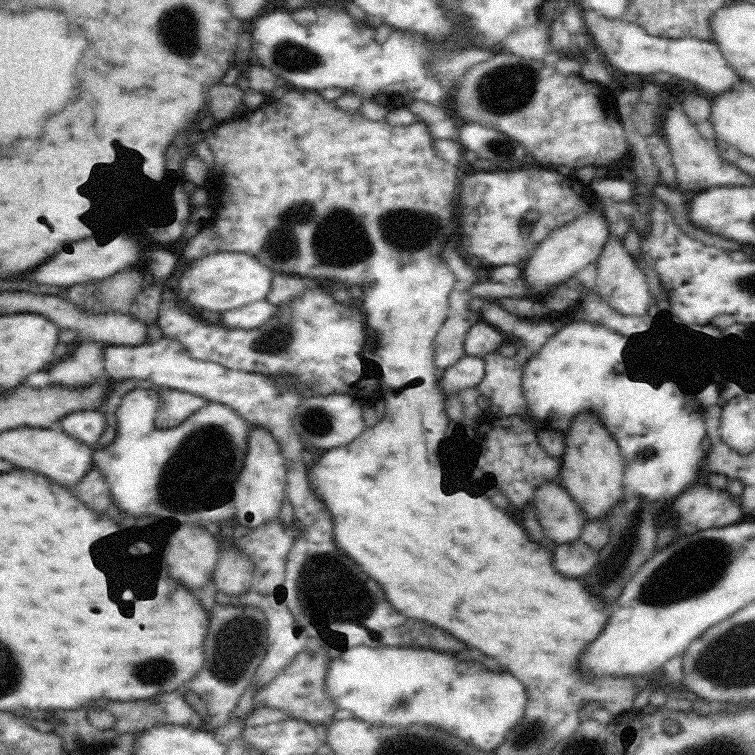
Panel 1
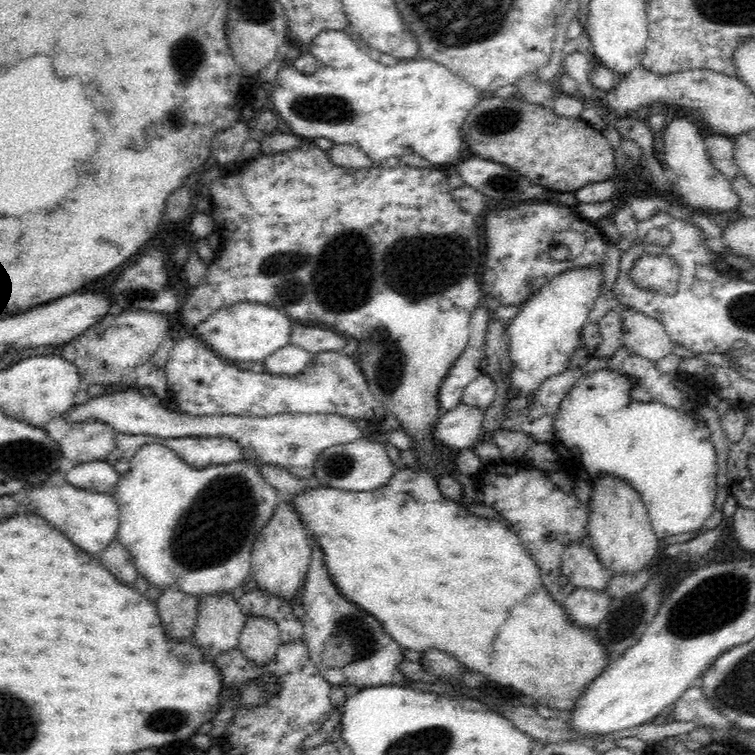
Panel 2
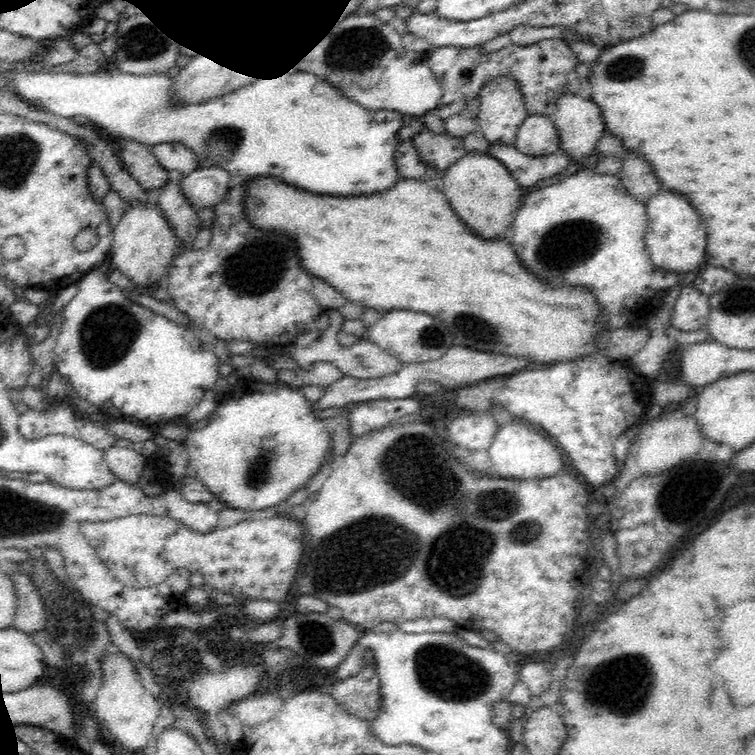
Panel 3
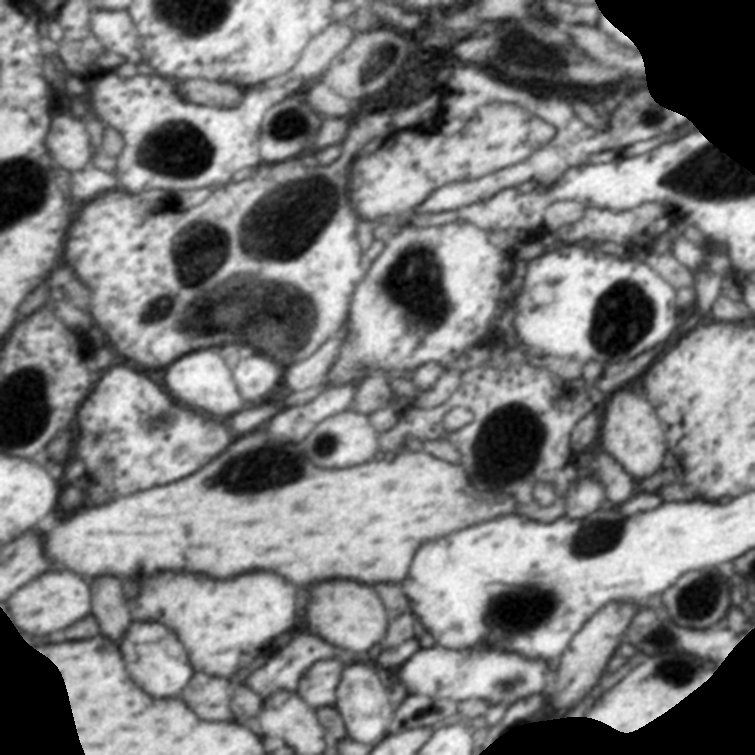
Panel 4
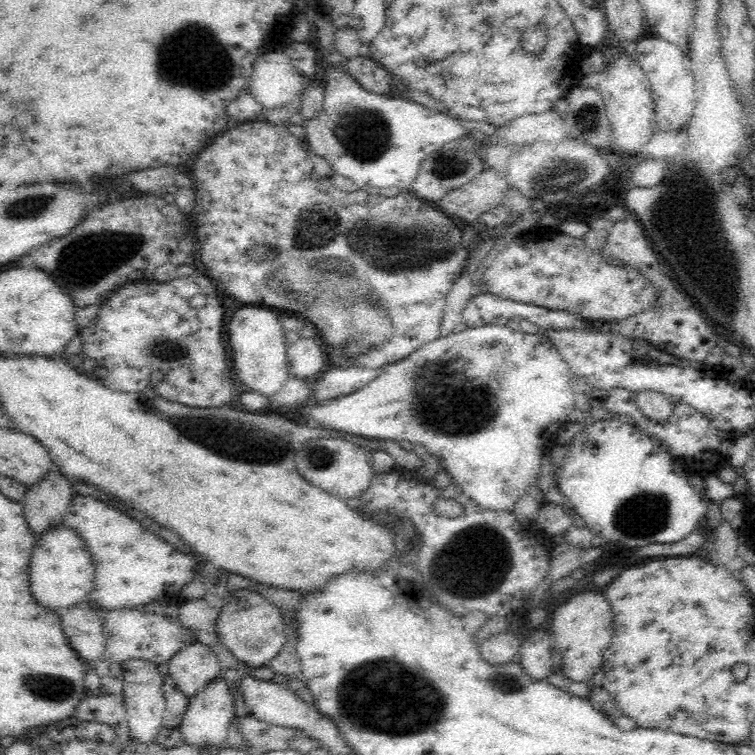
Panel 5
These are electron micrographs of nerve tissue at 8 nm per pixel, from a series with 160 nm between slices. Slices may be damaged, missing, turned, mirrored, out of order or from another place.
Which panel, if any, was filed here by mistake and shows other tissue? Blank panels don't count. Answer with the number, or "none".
none

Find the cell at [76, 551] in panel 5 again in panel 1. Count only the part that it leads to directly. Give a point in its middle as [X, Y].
[62, 459]

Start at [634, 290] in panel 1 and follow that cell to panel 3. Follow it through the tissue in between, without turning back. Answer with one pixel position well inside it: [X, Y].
[126, 464]

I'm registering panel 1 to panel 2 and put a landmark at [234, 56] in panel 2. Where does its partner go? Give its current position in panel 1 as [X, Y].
[232, 11]

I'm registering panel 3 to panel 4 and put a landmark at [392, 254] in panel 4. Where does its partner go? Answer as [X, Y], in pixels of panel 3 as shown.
[287, 483]

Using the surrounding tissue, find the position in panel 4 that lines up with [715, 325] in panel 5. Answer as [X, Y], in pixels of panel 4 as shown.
[588, 123]

